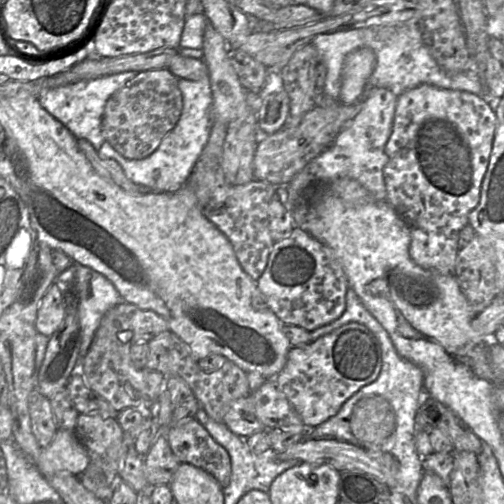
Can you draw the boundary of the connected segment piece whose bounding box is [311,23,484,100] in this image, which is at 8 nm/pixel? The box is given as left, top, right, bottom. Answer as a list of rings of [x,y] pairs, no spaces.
[[[415,23],[323,33],[318,34],[311,43],[318,52],[319,61],[327,69],[324,88],[321,92],[331,99],[339,99],[345,58],[360,48],[370,48],[375,53],[376,66],[370,77],[373,86],[386,88],[393,92],[397,98],[402,93],[422,84],[484,96],[474,67],[457,74],[445,72],[431,56]]]

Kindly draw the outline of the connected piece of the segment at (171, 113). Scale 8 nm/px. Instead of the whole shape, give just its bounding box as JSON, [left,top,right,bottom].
[102,68,182,159]

